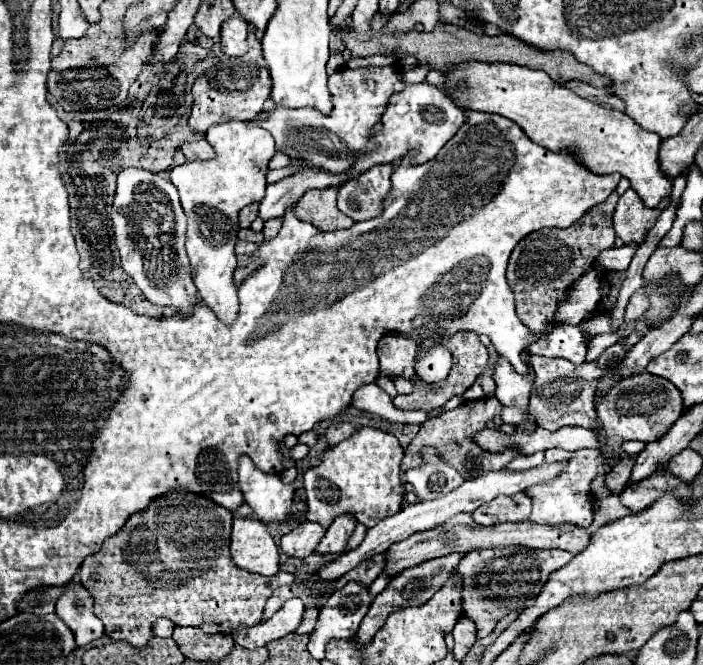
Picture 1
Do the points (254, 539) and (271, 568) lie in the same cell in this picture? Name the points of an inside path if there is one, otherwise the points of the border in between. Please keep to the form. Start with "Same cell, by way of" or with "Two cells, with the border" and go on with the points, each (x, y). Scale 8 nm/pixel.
Same cell, by way of (269, 551)

